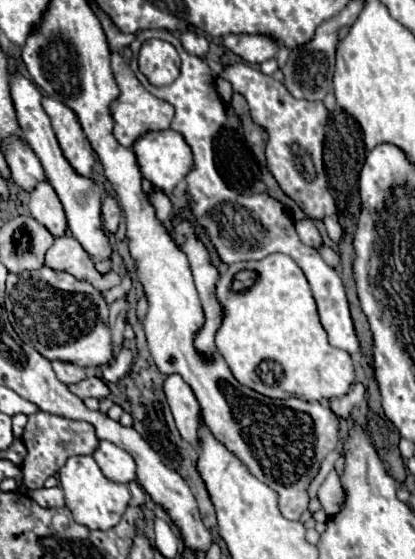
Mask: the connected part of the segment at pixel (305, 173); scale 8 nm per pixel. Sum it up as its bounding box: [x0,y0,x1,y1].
[223,63,337,249]

